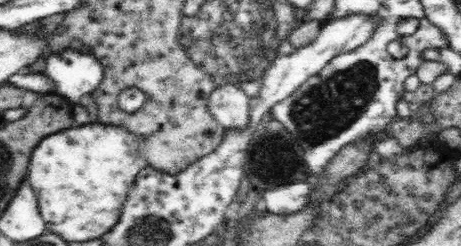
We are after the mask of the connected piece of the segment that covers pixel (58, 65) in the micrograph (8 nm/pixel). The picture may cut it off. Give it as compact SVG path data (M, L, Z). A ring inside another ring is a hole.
M77 46L48 56L44 74L55 83L55 93L74 105L100 85L103 67L98 59Z

